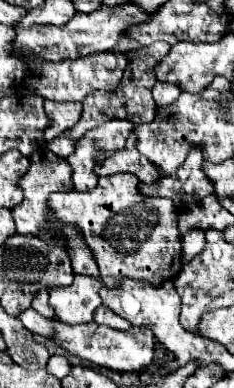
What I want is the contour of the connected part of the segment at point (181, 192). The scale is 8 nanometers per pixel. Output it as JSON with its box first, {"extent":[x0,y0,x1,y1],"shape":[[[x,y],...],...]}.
{"extent":[139,149,213,209],"shape":[[[191,149],[187,161],[183,161],[183,165],[173,175],[161,177],[153,185],[139,185],[139,193],[153,197],[167,197],[179,209],[181,201],[183,205],[197,203],[213,193],[213,185],[211,181],[207,181],[205,173],[201,171],[201,163],[203,163],[201,149]]]}

